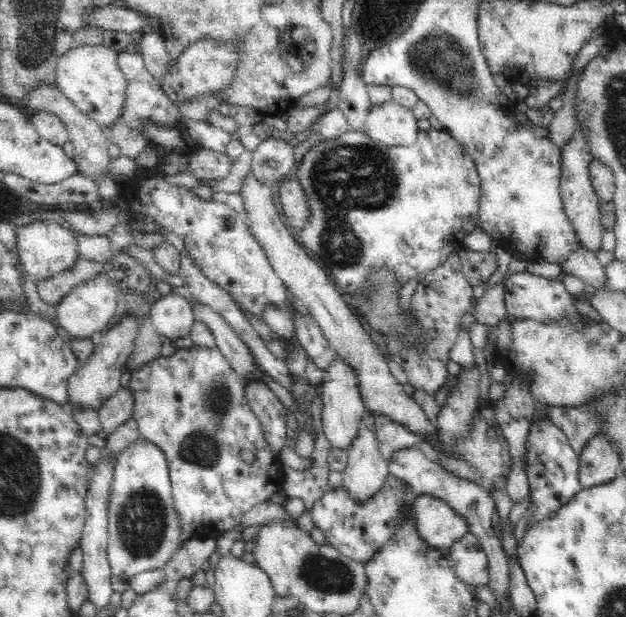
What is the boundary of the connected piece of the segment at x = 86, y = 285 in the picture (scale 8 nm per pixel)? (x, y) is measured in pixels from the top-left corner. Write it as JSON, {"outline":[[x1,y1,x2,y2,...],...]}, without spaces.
{"outline":[[101,273,78,286,75,286,59,304,56,305,57,326,65,329,75,338,91,338,95,333,103,333,110,326,116,314,118,295,113,282]]}

